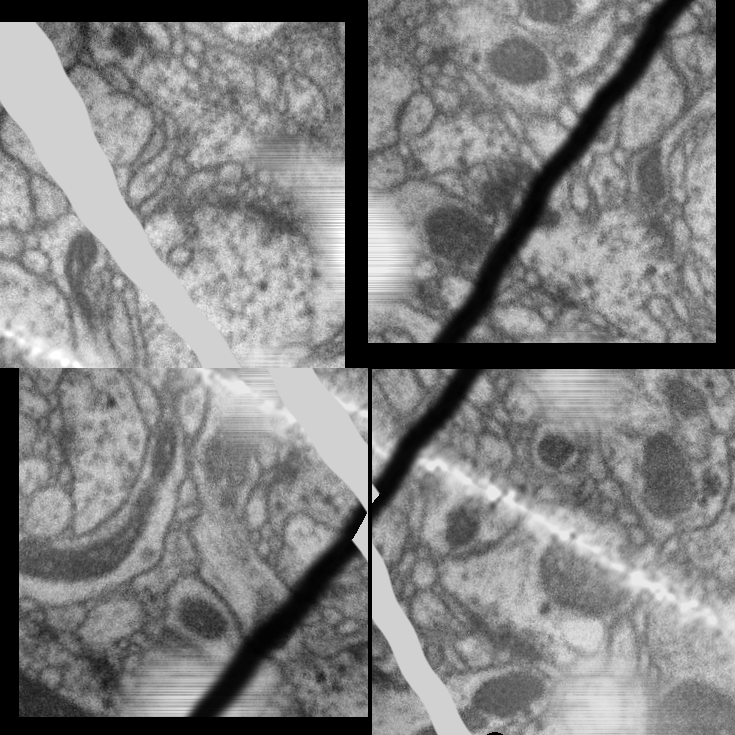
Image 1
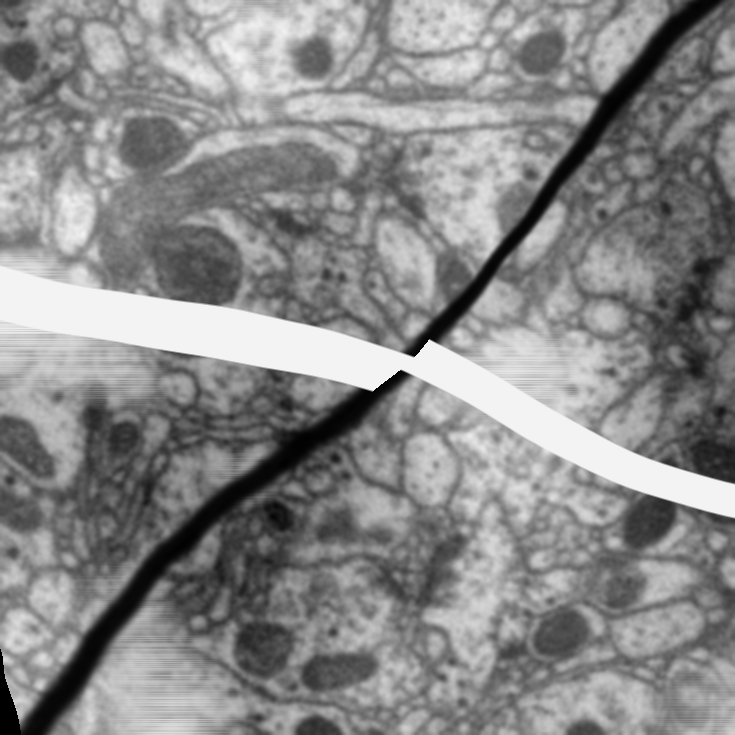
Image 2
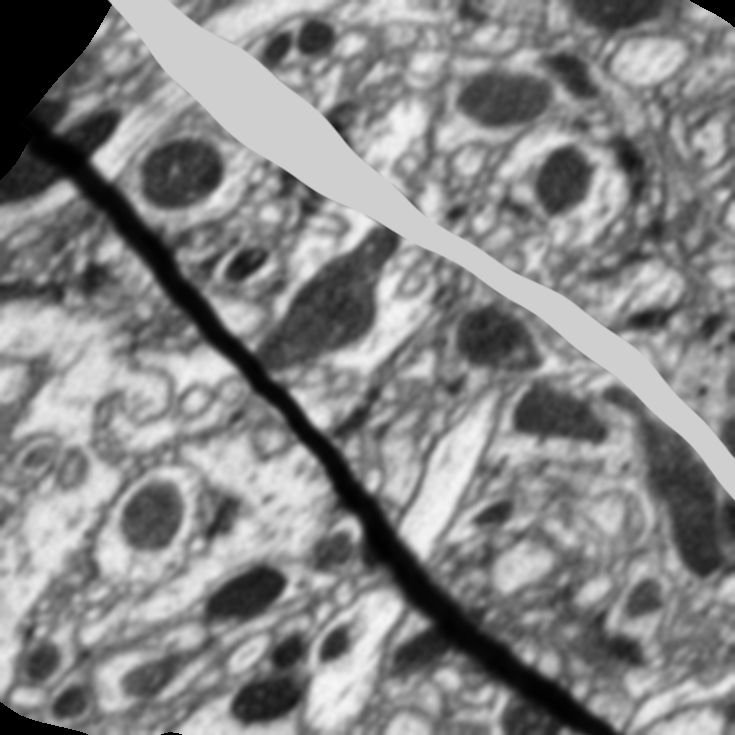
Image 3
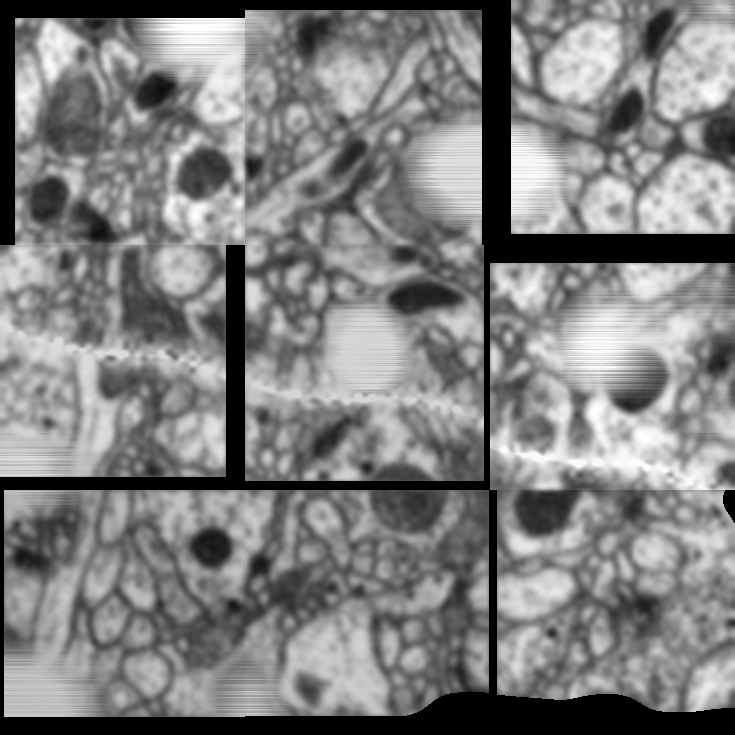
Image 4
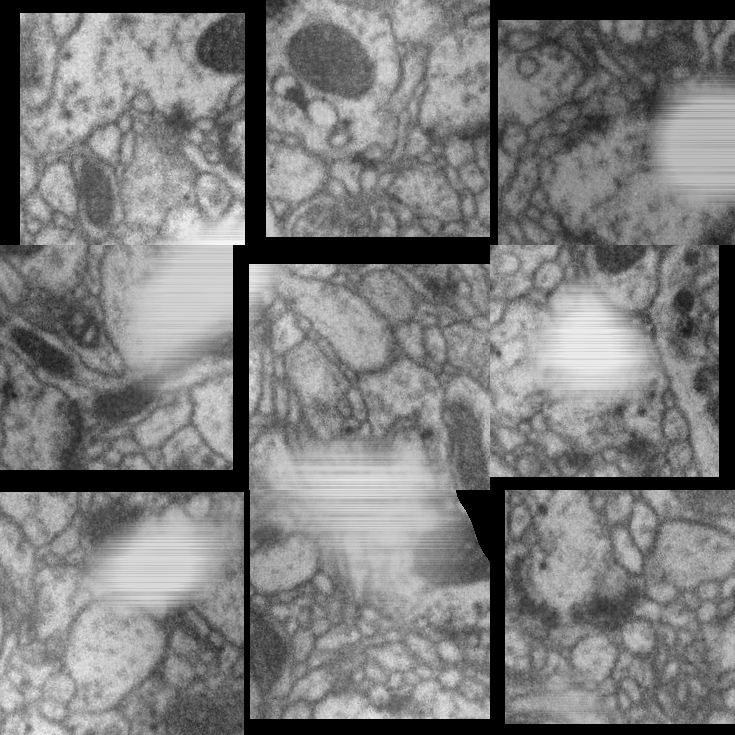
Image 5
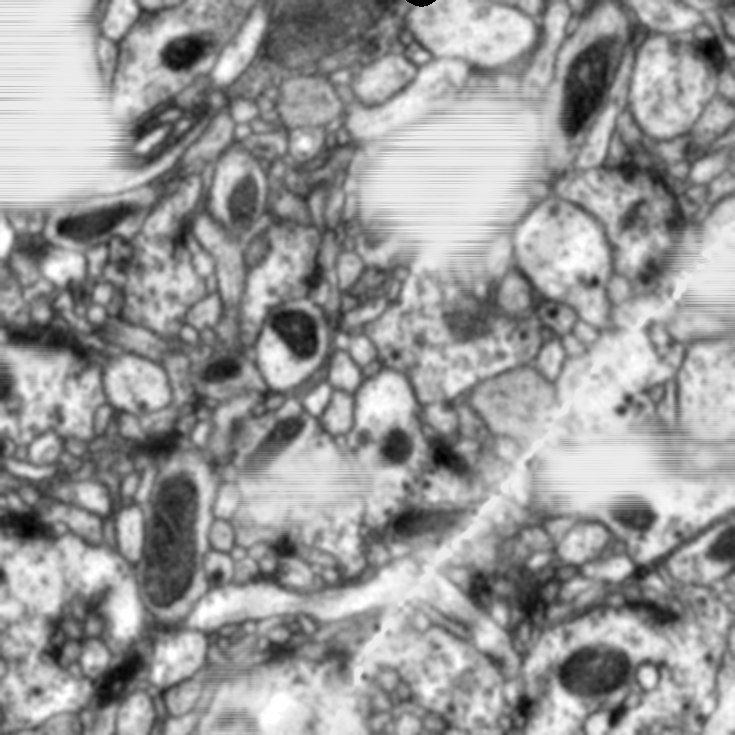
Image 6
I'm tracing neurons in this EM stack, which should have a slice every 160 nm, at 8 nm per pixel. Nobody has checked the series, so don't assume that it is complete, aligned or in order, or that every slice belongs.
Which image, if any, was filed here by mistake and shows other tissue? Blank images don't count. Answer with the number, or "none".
3

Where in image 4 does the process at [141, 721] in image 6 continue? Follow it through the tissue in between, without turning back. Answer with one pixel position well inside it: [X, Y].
[108, 622]

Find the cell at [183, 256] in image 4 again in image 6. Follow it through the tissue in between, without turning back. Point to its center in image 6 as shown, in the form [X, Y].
[134, 385]

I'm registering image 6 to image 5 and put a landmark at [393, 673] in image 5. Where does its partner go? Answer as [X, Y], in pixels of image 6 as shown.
[46, 498]

